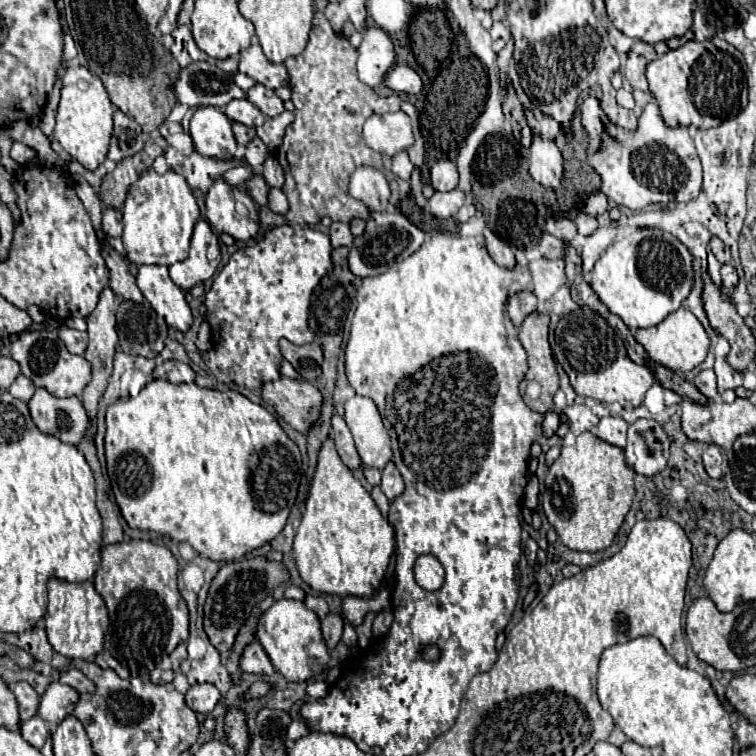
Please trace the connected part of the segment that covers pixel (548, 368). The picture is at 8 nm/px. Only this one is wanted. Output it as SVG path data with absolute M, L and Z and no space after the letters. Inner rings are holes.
M534 311L524 319L524 323L520 327L520 333L518 333L518 339L520 339L520 343L522 343L522 347L526 349L526 355L528 355L528 371L526 371L526 375L520 383L520 395L532 411L542 413L542 415L552 409L552 399L554 399L554 393L558 389L556 363L554 363L550 343L548 343L548 323L550 323L548 315Z

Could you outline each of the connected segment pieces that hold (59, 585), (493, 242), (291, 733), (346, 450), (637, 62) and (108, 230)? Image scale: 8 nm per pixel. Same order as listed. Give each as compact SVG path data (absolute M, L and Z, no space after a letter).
M50 579L48 611L46 611L44 623L46 623L48 641L60 655L70 659L90 659L103 651L105 627L109 626L109 615L92 581L68 583L62 579Z
M490 229L484 231L484 237L486 237L488 253L490 253L490 257L496 261L496 265L506 267L506 269L514 269L514 267L516 267L516 259L514 259L512 249L510 249L506 243L502 243Z
M294 719L294 721L290 723L290 727L288 727L288 739L290 739L290 741L296 741L296 739L308 735L308 733L310 733L310 727L308 727L302 719Z
M340 415L332 417L332 431L330 431L330 435L336 441L336 451L338 451L340 459L344 461L344 465L350 467L350 469L360 469L362 461L360 461L360 455L356 451L352 433L350 433L346 421Z
M628 53L628 61L624 65L624 77L628 79L628 83L632 85L632 89L640 89L640 91L648 91L648 83L646 83L646 65L648 61L642 55L636 53Z
M108 207L102 215L102 229L108 237L120 237L122 235L122 213L118 209Z

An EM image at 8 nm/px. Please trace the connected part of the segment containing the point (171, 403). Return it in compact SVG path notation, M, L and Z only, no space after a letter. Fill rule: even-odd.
M154 379L135 397L112 403L106 409L105 423L108 477L130 527L186 541L202 557L218 563L242 559L284 529L300 485L300 449L262 405L230 389L202 389L196 383L174 385Z

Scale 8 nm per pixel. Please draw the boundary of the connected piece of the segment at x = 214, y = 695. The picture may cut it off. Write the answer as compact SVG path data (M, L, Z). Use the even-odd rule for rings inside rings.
M192 685L186 693L186 705L196 711L196 713L204 713L204 715L210 715L212 709L216 707L218 699L220 699L220 693L214 685Z

